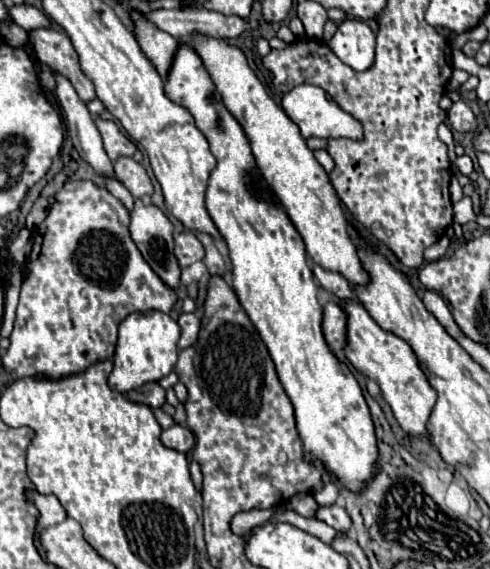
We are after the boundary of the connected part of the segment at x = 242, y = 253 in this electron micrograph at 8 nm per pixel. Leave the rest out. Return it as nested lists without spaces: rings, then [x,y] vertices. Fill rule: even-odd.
[[[180,42],[164,88],[176,104],[188,108],[196,120],[196,128],[210,138],[216,168],[210,172],[206,208],[228,244],[234,266],[234,292],[266,344],[276,374],[294,406],[304,456],[308,462],[328,470],[338,486],[360,494],[380,472],[374,422],[358,380],[350,368],[330,352],[324,340],[318,286],[306,262],[304,242],[280,206],[268,202],[264,196],[252,194],[250,182],[256,176],[256,164],[244,130],[214,96],[214,84],[200,56],[186,42]],[[216,114],[224,118],[224,134],[212,130],[212,126],[216,126]]]

